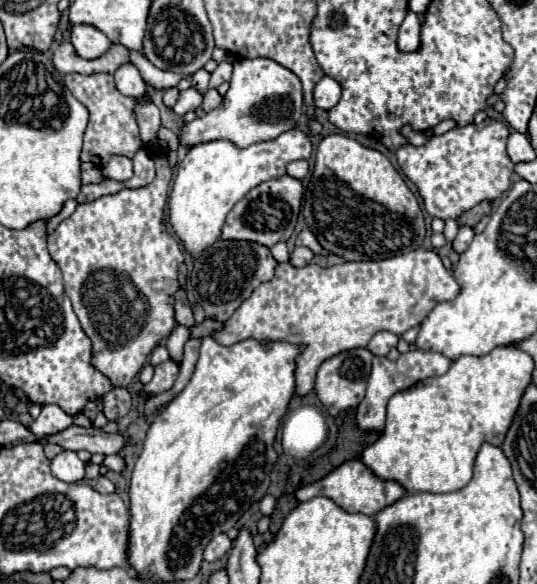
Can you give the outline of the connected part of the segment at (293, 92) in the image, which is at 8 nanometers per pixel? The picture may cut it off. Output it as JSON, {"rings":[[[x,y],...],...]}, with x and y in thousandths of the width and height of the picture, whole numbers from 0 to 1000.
{"rings":[[[441,101],[434,104],[434,132],[415,176],[378,200],[341,211],[333,245],[359,252],[404,238],[423,238],[441,252],[464,252],[482,241],[501,241],[546,221],[564,193],[561,139],[534,115],[508,101]]]}

